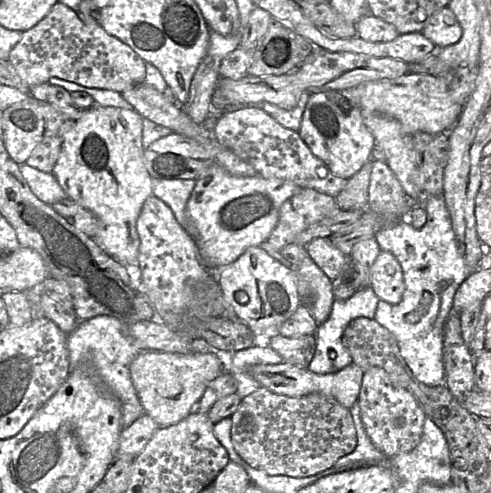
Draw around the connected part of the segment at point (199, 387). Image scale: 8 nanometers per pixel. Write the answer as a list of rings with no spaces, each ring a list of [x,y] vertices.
[[[145,350],[137,354],[129,365],[131,382],[144,409],[158,428],[176,424],[196,407],[208,384],[225,372],[215,351],[176,353]]]

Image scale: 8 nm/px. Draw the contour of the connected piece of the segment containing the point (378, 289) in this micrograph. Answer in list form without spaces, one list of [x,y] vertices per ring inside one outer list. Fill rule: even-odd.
[[[380,251],[370,270],[370,284],[379,300],[398,304],[405,291],[402,268],[393,254]]]

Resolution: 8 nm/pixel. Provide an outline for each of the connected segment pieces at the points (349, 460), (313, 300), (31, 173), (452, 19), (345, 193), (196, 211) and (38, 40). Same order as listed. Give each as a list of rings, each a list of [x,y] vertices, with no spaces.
[[[357,401],[349,411],[356,431],[357,444],[351,453],[337,460],[332,466],[334,468],[332,474],[365,466],[389,465],[390,459],[380,452],[368,437],[361,420],[360,407]]]
[[[306,255],[302,262],[294,267],[297,280],[297,291],[300,297],[300,304],[307,307],[318,324],[325,322],[332,309],[334,296],[332,293],[332,280],[318,267],[318,265]]]
[[[26,163],[20,164],[19,170],[32,193],[45,204],[52,206],[68,198],[52,173],[42,172]]]
[[[444,7],[432,15],[421,33],[436,47],[444,48],[460,40],[462,28],[455,14]]]
[[[371,156],[368,162],[352,177],[347,179],[345,188],[335,197],[340,210],[365,210],[368,201],[368,187],[372,169]]]
[[[219,165],[210,166],[196,181],[187,202],[187,212],[196,230],[194,237],[200,257],[211,272],[234,262],[249,247],[266,242],[279,221],[281,205],[298,192],[300,187],[289,180],[264,178],[260,175],[239,177],[229,174]]]
[[[60,1],[38,24],[23,32],[21,40],[10,51],[8,61],[30,88],[57,77],[87,88],[112,90],[121,94],[144,83],[146,75],[146,62],[128,45],[109,35],[100,24],[84,23],[75,10]]]

